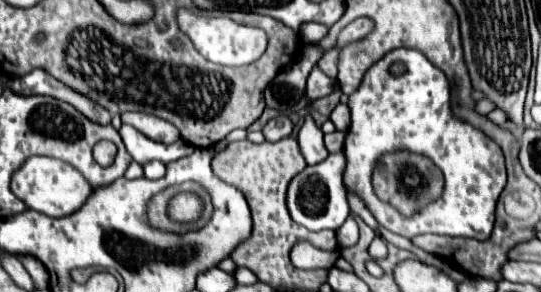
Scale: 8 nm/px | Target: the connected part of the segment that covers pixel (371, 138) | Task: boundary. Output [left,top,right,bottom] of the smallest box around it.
[343,48,507,240]

